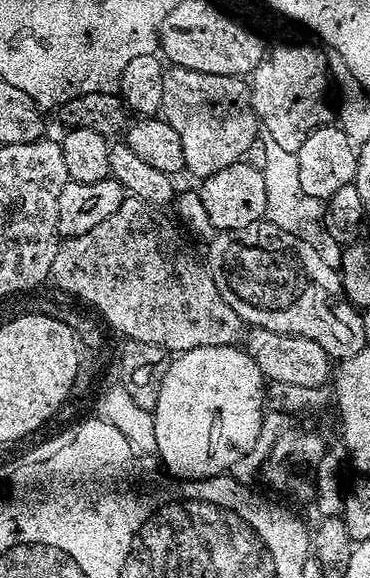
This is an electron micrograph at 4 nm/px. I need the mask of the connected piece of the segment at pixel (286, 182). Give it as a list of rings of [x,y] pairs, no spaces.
[[[264,136],[261,144],[265,147],[265,167],[261,171],[262,179],[265,181],[266,220],[271,221],[278,232],[292,234],[318,248],[322,262],[330,269],[340,268],[342,266],[340,246],[325,236],[324,206],[311,197],[305,196],[301,190],[298,156],[290,148],[274,142],[272,137]]]

